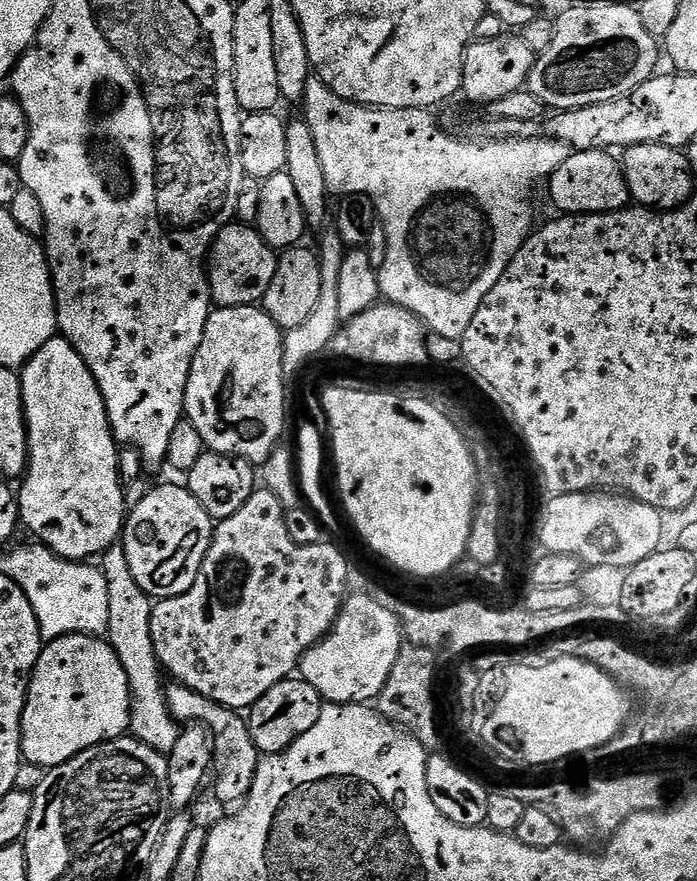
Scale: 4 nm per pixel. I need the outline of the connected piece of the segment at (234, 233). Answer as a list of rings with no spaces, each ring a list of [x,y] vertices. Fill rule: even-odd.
[[[239,222],[227,224],[216,235],[210,259],[206,264],[213,301],[221,308],[243,304],[259,305],[264,299],[266,290],[270,290],[270,281],[274,278],[277,259],[277,253],[260,237],[255,227]]]

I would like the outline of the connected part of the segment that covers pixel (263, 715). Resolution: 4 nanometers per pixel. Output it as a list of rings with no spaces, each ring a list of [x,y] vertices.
[[[289,678],[278,682],[278,686],[266,690],[266,694],[262,694],[262,698],[258,698],[258,702],[247,713],[250,738],[264,756],[277,756],[279,752],[285,752],[295,740],[302,738],[302,734],[306,734],[314,722],[318,722],[324,706],[325,701],[321,700],[318,690],[314,690],[314,686],[304,679]]]

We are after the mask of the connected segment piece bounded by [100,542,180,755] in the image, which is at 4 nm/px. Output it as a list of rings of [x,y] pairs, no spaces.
[[[123,543],[112,544],[104,551],[100,557],[100,569],[109,591],[110,622],[106,636],[126,670],[127,682],[132,692],[129,731],[144,745],[168,755],[176,746],[180,726],[169,711],[166,688],[160,680],[162,669],[153,652],[153,640],[150,638],[153,601],[134,580]]]

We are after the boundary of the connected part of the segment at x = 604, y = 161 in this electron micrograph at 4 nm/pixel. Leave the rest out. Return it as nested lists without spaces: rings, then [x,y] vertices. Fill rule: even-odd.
[[[608,150],[573,151],[572,156],[566,158],[566,162],[562,162],[562,166],[558,166],[558,170],[550,178],[552,200],[556,203],[557,213],[591,214],[594,212],[619,212],[629,207],[630,197],[626,186],[626,178],[624,177],[624,169],[621,161],[617,157],[615,160],[612,156],[615,155]]]

